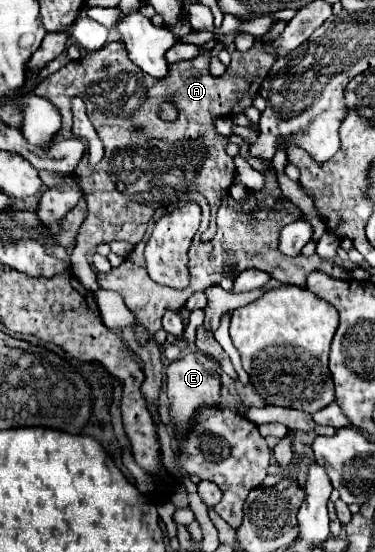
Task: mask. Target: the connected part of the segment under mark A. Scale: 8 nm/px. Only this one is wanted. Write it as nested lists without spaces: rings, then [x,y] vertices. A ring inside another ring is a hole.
[[[254,41],[246,53],[232,53],[232,61],[220,77],[210,73],[210,55],[210,51],[204,51],[194,59],[172,63],[168,75],[156,79],[128,59],[124,43],[106,43],[102,49],[90,51],[78,61],[70,61],[36,85],[34,95],[52,101],[60,111],[62,127],[56,133],[56,141],[70,139],[70,97],[78,95],[84,99],[90,123],[104,143],[104,157],[94,167],[94,175],[86,167],[86,159],[82,159],[70,175],[88,203],[88,217],[82,223],[78,243],[70,256],[73,275],[87,289],[95,292],[100,288],[96,272],[86,266],[90,254],[100,243],[128,241],[136,245],[142,241],[150,217],[158,207],[158,203],[150,203],[150,191],[178,191],[184,185],[186,189],[194,187],[196,193],[208,199],[212,209],[208,229],[214,231],[206,229],[202,239],[208,241],[216,235],[216,213],[222,197],[228,195],[230,185],[234,183],[236,165],[234,157],[226,153],[228,141],[216,131],[214,119],[234,117],[252,107],[276,55],[268,53],[264,43]],[[166,101],[178,107],[176,121],[164,121],[158,115],[160,105]]]

